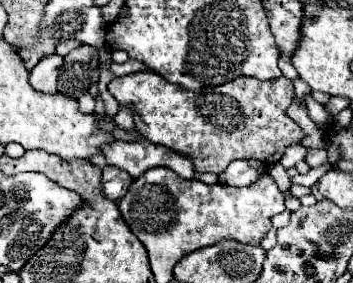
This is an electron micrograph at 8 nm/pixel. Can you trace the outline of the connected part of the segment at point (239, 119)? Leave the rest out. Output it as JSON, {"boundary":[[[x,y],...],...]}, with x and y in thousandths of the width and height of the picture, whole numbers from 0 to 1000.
{"boundary":[[[436,251],[323,272],[306,293],[306,322],[340,371],[374,378],[385,406],[385,456],[408,491],[544,555],[550,590],[567,611],[629,611],[669,562],[731,562],[765,590],[793,569],[810,519],[850,505],[861,484],[839,428],[810,406],[833,336],[827,286],[810,272],[788,272],[776,286],[674,272],[606,307],[601,357],[584,329],[555,336],[510,314]]]}

